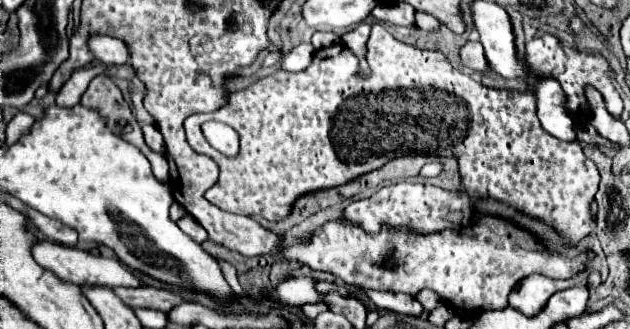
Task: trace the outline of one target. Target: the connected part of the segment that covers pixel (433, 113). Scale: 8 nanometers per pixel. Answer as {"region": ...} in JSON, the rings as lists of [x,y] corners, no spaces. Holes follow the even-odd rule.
{"region":[[[372,25],[366,59],[370,65],[370,73],[368,77],[360,77],[358,59],[342,43],[338,43],[328,49],[316,51],[312,65],[302,73],[272,73],[268,77],[258,79],[246,89],[232,93],[228,97],[228,103],[218,111],[188,117],[184,127],[190,147],[220,163],[220,179],[214,187],[208,189],[206,199],[222,211],[238,215],[258,215],[276,223],[292,213],[294,203],[302,195],[334,189],[354,181],[356,177],[362,177],[356,175],[356,171],[348,171],[352,169],[352,157],[360,157],[360,163],[364,163],[364,159],[388,155],[392,155],[392,159],[406,155],[434,155],[458,159],[462,187],[458,197],[452,197],[450,191],[429,183],[401,182],[380,189],[380,195],[348,205],[342,219],[356,223],[370,235],[380,233],[382,225],[408,227],[418,235],[428,235],[444,229],[458,231],[461,226],[470,225],[474,219],[476,203],[480,199],[494,199],[530,219],[538,219],[542,223],[552,225],[552,229],[572,245],[576,245],[574,241],[580,241],[582,237],[594,231],[596,223],[590,219],[588,203],[598,191],[598,169],[582,153],[582,147],[578,143],[560,141],[540,127],[540,121],[536,119],[534,95],[530,91],[516,93],[488,89],[472,77],[456,71],[440,51],[414,49],[412,45],[406,45],[388,35],[386,27],[382,25]],[[210,119],[228,123],[238,131],[238,155],[216,155],[216,149],[206,143],[200,125]]]}

